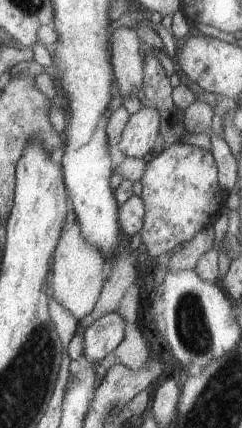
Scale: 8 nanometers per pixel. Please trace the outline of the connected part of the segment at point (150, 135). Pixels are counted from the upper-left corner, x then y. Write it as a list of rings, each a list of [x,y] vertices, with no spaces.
[[[141,107],[127,121],[122,132],[119,150],[126,157],[143,159],[146,154],[153,151],[155,140],[160,134],[161,116],[153,107]]]

